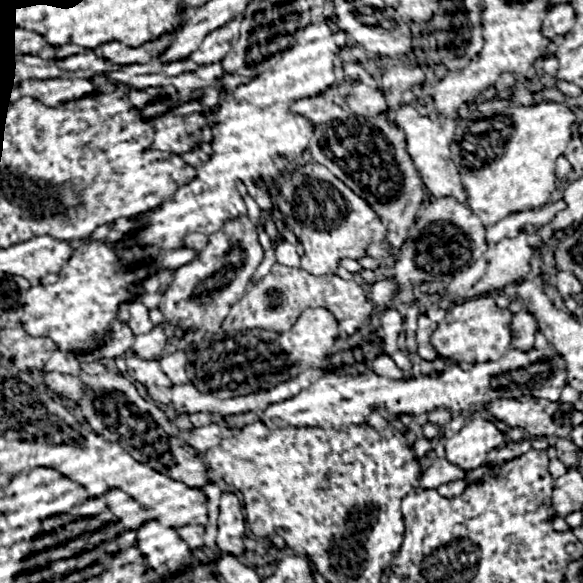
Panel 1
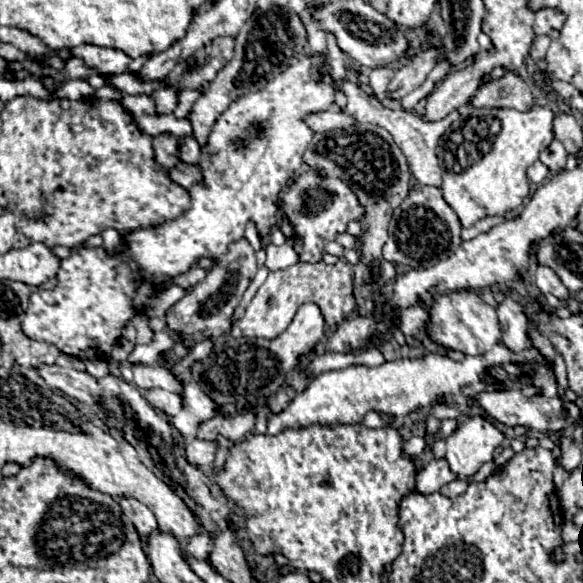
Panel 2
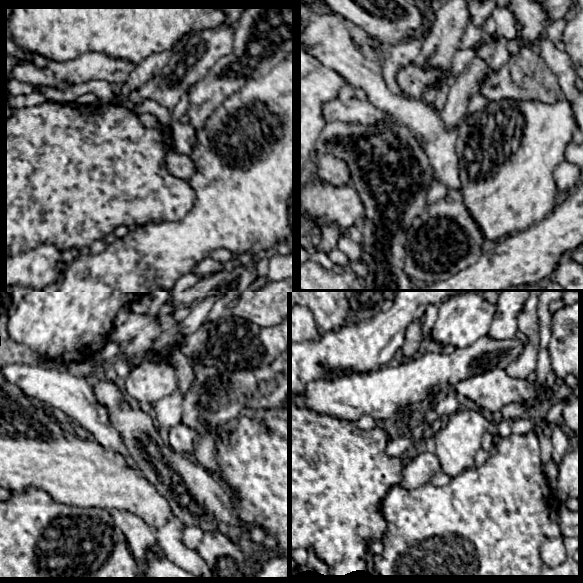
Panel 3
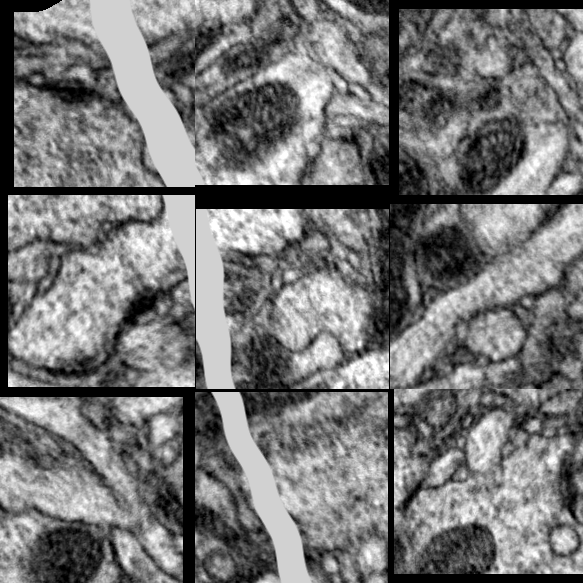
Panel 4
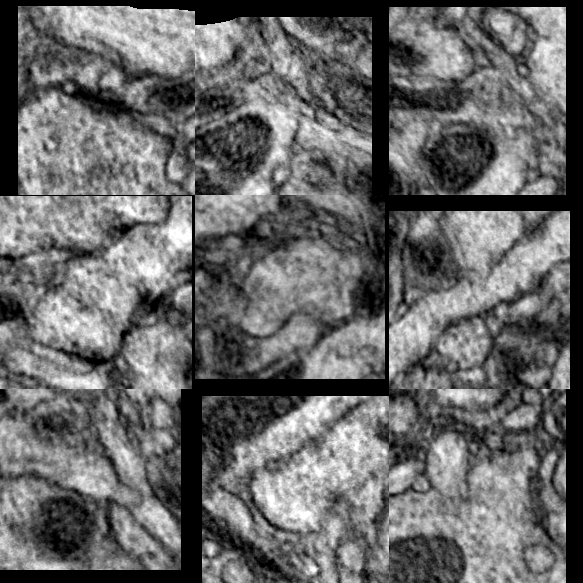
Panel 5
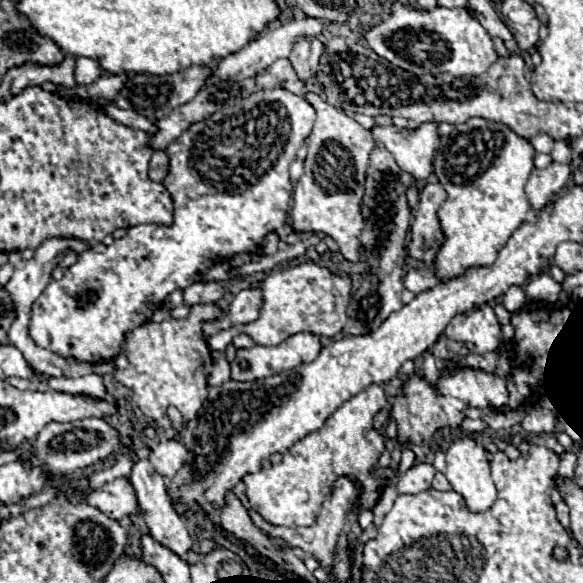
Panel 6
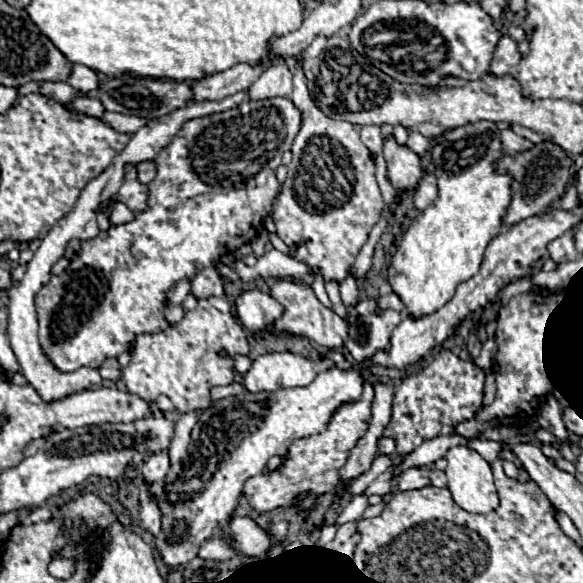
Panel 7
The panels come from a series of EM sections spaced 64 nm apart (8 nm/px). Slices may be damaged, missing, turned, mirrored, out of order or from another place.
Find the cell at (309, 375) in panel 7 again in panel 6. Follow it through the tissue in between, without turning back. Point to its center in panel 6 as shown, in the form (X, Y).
(259, 362)

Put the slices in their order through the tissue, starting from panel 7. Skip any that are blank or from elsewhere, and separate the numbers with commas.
7, 6, 5, 4, 3, 2, 1

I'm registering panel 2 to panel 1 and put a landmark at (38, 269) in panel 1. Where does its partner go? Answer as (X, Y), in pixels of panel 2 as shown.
(36, 275)

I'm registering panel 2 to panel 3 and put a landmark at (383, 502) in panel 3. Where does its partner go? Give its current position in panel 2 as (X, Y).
(394, 515)

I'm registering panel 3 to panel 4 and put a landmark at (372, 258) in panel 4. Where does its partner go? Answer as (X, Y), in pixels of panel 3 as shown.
(362, 245)

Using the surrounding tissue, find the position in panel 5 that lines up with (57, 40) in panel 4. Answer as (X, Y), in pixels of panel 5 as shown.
(92, 45)

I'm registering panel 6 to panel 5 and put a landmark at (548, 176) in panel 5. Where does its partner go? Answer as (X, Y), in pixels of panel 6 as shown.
(560, 161)

